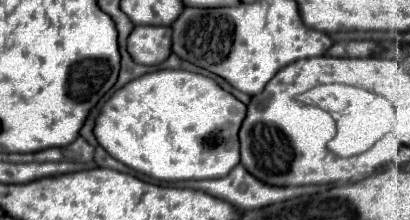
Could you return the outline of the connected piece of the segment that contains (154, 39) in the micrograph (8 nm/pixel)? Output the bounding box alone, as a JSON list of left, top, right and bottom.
[128,26,172,64]

